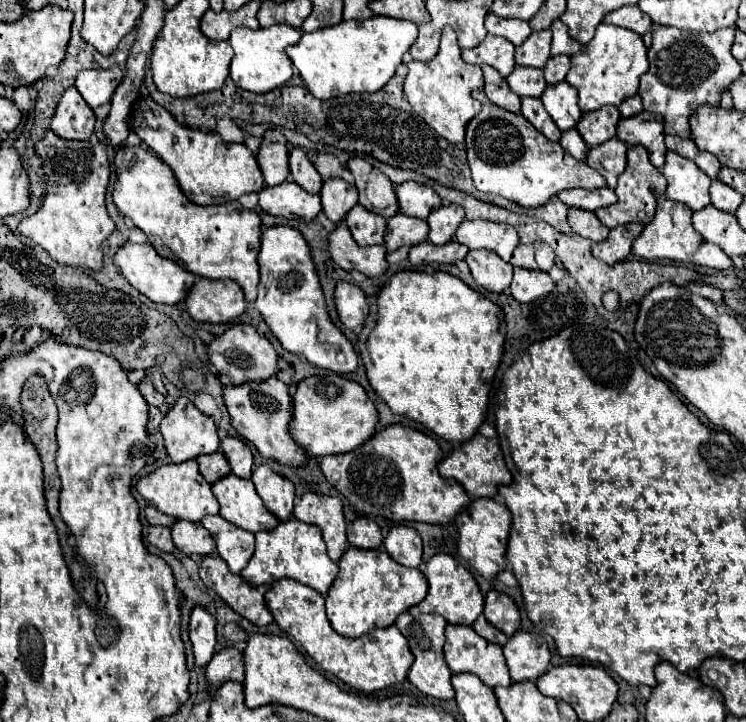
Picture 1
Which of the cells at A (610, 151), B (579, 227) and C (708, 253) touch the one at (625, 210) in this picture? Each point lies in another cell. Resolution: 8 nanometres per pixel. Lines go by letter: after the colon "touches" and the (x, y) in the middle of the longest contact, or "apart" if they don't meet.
A: touches (624, 169)
B: touches (600, 221)
C: touches (654, 211)

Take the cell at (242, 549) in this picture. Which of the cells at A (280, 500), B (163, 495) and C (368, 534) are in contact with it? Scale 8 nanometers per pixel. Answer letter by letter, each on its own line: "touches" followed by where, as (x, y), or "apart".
A: apart
B: touches (208, 514)
C: apart

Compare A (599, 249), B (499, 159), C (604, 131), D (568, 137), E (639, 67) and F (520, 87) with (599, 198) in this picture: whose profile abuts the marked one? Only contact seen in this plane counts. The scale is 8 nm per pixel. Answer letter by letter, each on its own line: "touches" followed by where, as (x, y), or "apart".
A: apart
B: touches (581, 187)
C: apart
D: apart
E: apart
F: apart

